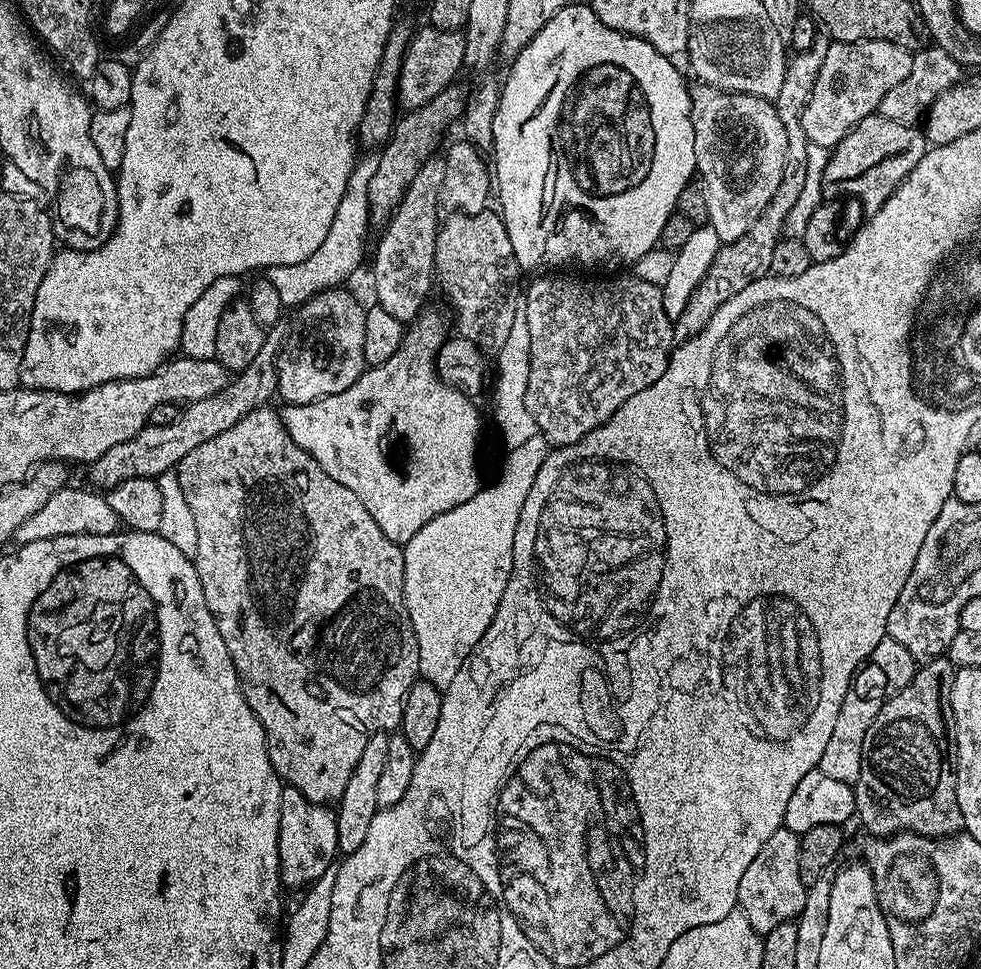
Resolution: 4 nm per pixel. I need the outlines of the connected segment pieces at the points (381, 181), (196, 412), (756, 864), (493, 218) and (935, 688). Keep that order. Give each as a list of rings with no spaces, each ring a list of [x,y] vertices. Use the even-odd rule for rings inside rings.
[[[453,82],[442,94],[438,94],[426,106],[405,111],[392,127],[392,137],[379,151],[378,170],[374,178],[370,178],[370,218],[369,225],[373,229],[382,230],[390,222],[396,207],[402,202],[414,174],[424,165],[424,161],[437,151],[440,139],[451,120],[459,121],[464,115],[466,103],[465,89]]]
[[[279,322],[269,327],[264,334],[262,348],[254,357],[254,362],[246,366],[240,372],[235,373],[229,379],[227,386],[218,394],[210,398],[204,398],[194,404],[187,405],[186,410],[177,420],[172,420],[169,424],[156,424],[149,422],[145,424],[134,438],[126,438],[126,442],[118,442],[118,446],[106,450],[102,458],[98,458],[90,465],[92,480],[97,489],[109,490],[122,482],[127,482],[132,478],[159,478],[171,473],[194,446],[202,446],[202,442],[210,442],[210,438],[218,438],[222,430],[230,430],[246,414],[250,414],[256,408],[267,405],[271,396],[277,395],[278,386],[278,366],[276,356],[280,352],[280,347],[284,345],[284,340],[288,337],[289,325]]]
[[[785,827],[774,830],[774,835],[762,845],[762,850],[758,850],[754,862],[750,862],[746,874],[742,874],[738,908],[750,918],[750,926],[754,926],[756,932],[763,934],[774,930],[774,926],[793,923],[806,906],[808,888],[798,870],[799,849],[800,836],[797,833]]]
[[[485,210],[473,216],[452,214],[447,219],[436,233],[435,279],[452,303],[456,332],[481,349],[495,349],[506,342],[522,300],[522,273],[514,258],[514,246],[510,246],[510,234],[506,234],[504,217],[499,211]]]
[[[948,659],[929,660],[923,666],[917,667],[914,678],[902,689],[893,691],[889,700],[885,699],[878,710],[878,718],[870,726],[864,743],[864,757],[862,758],[862,774],[855,784],[856,790],[856,816],[864,823],[864,832],[877,838],[887,838],[905,830],[916,832],[920,836],[943,838],[959,833],[964,827],[962,810],[958,810],[958,794],[956,793],[956,769],[954,767],[954,736],[950,731],[950,716],[948,703],[950,690],[954,686],[957,667]]]

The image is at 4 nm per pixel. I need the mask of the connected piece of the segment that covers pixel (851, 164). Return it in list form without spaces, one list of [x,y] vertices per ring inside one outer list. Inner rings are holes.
[[[879,114],[862,118],[862,122],[858,122],[858,126],[854,126],[854,130],[850,130],[850,134],[846,134],[846,138],[842,138],[842,142],[838,142],[836,147],[831,149],[820,183],[821,197],[825,201],[836,202],[841,199],[839,196],[853,196],[865,208],[865,213],[871,214],[882,210],[886,198],[890,198],[890,194],[894,194],[894,190],[898,190],[898,186],[907,178],[910,170],[914,170],[914,166],[918,166],[918,162],[922,162],[929,147],[928,141],[919,127],[893,122],[891,118]]]

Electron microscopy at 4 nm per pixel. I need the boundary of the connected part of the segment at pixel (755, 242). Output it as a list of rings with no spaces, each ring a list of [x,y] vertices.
[[[818,34],[810,50],[795,53],[788,60],[786,78],[782,78],[782,90],[778,90],[778,98],[775,100],[776,113],[782,118],[782,126],[786,126],[786,166],[782,174],[782,182],[778,182],[778,190],[774,190],[774,198],[766,210],[750,226],[750,230],[742,238],[738,238],[733,244],[723,245],[710,262],[710,270],[706,270],[706,278],[694,290],[690,296],[690,302],[686,304],[686,310],[672,325],[672,338],[677,345],[685,344],[694,334],[698,334],[714,318],[714,312],[738,290],[746,290],[750,282],[761,280],[770,273],[770,257],[774,254],[774,246],[784,236],[784,223],[786,214],[794,207],[794,202],[800,196],[802,185],[806,182],[806,154],[808,153],[808,139],[806,130],[802,130],[802,110],[806,102],[810,102],[810,94],[814,90],[814,82],[818,82],[818,70],[822,70],[822,61],[826,58],[826,50],[831,41],[827,36]]]

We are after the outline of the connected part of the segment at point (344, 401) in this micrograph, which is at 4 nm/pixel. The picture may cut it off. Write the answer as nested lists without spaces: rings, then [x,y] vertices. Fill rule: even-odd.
[[[431,310],[411,321],[402,338],[402,346],[384,364],[365,367],[354,386],[346,386],[342,394],[330,394],[313,404],[289,404],[282,419],[288,437],[306,450],[342,486],[350,486],[362,506],[370,510],[370,518],[378,522],[382,534],[395,544],[405,545],[426,522],[470,502],[482,486],[480,468],[476,465],[476,443],[480,440],[480,412],[472,405],[469,393],[445,384],[436,375],[436,355],[444,345],[444,320]]]

